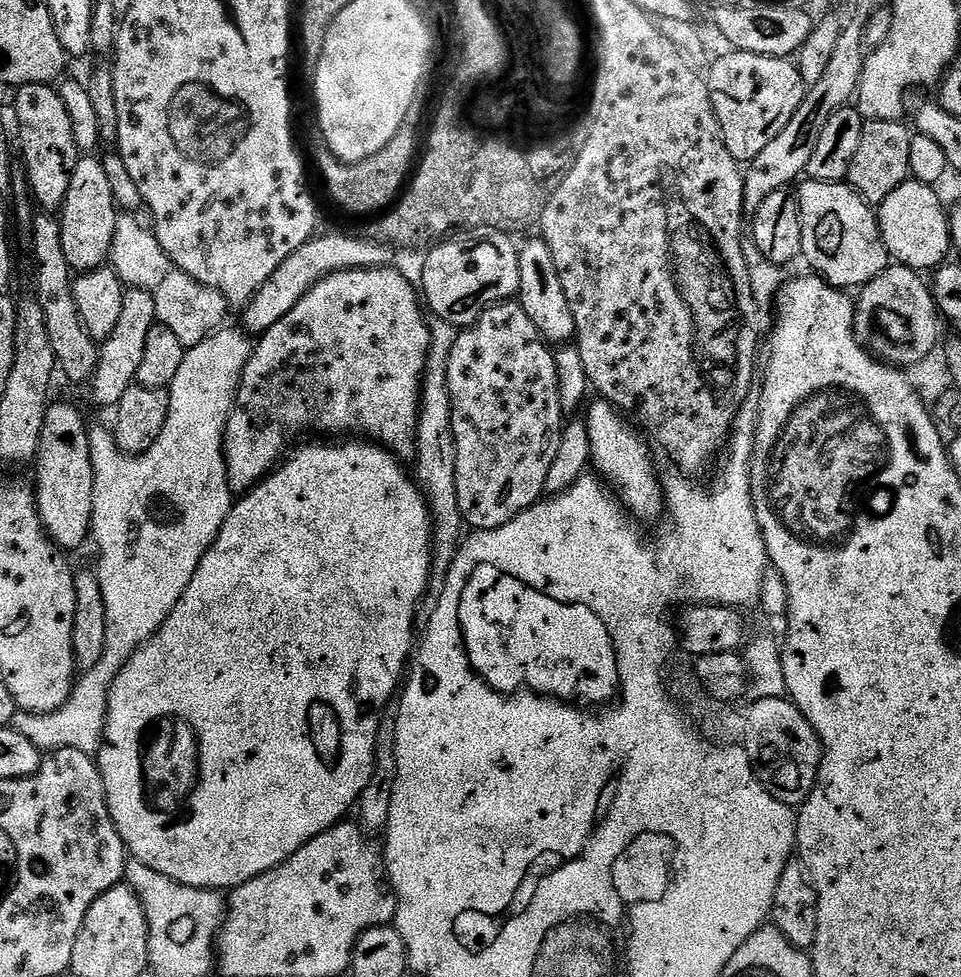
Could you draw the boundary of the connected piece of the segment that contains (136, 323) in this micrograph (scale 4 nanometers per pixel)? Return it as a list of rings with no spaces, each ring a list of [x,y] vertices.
[[[129,287],[122,298],[122,315],[118,318],[118,326],[114,326],[110,338],[99,345],[100,357],[96,366],[96,375],[90,381],[94,403],[111,409],[122,398],[122,394],[126,394],[126,390],[130,390],[130,386],[136,383],[138,366],[142,363],[142,353],[146,351],[146,334],[150,334],[152,325],[157,323],[157,320],[153,293],[146,289]]]

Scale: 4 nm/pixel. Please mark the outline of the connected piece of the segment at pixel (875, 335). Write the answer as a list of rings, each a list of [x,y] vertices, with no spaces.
[[[890,266],[882,274],[859,289],[856,305],[856,338],[876,357],[877,360],[891,364],[901,370],[908,370],[912,364],[918,363],[922,358],[938,346],[936,340],[940,336],[941,317],[936,310],[936,299],[932,296],[931,287],[923,280],[921,273],[914,268],[903,266]]]

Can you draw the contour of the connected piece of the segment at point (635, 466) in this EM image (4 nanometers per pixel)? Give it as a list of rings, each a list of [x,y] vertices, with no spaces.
[[[596,398],[596,401],[592,405],[590,404],[587,405],[589,408],[586,421],[592,447],[591,463],[594,468],[597,468],[595,471],[601,477],[608,476],[604,477],[607,483],[613,489],[618,490],[619,499],[633,517],[639,518],[641,521],[652,519],[655,521],[665,511],[666,505],[662,480],[659,475],[656,477],[652,456],[648,453],[647,446],[644,445],[645,437],[607,400]]]

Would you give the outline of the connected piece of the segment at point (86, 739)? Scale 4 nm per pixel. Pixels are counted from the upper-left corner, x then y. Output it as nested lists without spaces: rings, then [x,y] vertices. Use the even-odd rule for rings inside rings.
[[[221,326],[217,328],[204,341],[198,342],[197,345],[189,347],[185,351],[182,366],[178,366],[178,374],[174,374],[174,382],[172,387],[168,389],[170,414],[166,418],[166,426],[162,426],[162,434],[158,434],[158,442],[154,442],[154,446],[150,446],[150,450],[146,450],[140,456],[127,456],[123,450],[116,447],[116,441],[107,427],[93,427],[89,431],[90,462],[94,470],[94,498],[92,499],[92,530],[90,536],[93,541],[96,539],[96,544],[100,547],[98,575],[102,586],[102,598],[106,602],[106,650],[102,650],[102,662],[98,662],[98,666],[94,666],[94,670],[83,673],[73,684],[72,699],[69,703],[63,704],[58,710],[46,714],[17,711],[11,722],[11,727],[15,728],[16,732],[22,734],[24,738],[30,738],[30,742],[34,742],[34,746],[38,746],[41,750],[73,748],[89,754],[99,752],[100,741],[104,739],[104,723],[108,713],[108,695],[114,678],[118,678],[122,666],[126,666],[128,659],[163,626],[168,615],[174,610],[174,606],[178,606],[186,586],[190,586],[190,578],[194,578],[194,570],[198,570],[202,558],[208,552],[208,547],[218,538],[218,534],[230,514],[234,503],[234,493],[232,487],[228,485],[228,471],[226,470],[226,458],[224,457],[224,431],[232,413],[232,405],[236,403],[236,391],[240,389],[240,379],[246,370],[246,362],[252,357],[254,340],[249,333],[239,327],[236,327],[237,329],[228,327]]]

